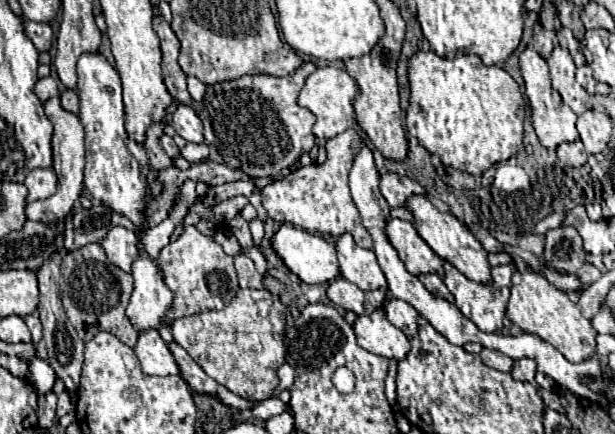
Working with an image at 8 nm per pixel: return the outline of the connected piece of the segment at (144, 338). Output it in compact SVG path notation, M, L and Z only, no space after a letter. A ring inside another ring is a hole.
M150 329L150 333L140 333L134 353L138 355L138 361L146 375L182 375L180 365L176 363L174 355L156 329Z

